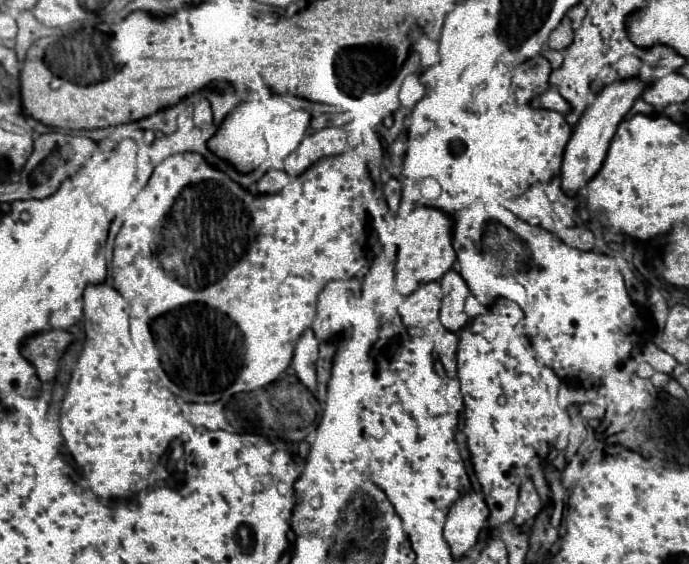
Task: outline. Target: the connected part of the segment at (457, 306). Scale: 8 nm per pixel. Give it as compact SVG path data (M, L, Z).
M447 271L441 277L441 309L439 309L439 321L443 327L447 327L453 333L459 333L469 317L465 313L465 297L469 295L469 287L463 281L463 277L455 271Z

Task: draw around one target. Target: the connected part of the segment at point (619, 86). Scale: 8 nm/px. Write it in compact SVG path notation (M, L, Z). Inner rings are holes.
M639 78L611 83L585 109L585 113L577 121L577 125L565 145L565 155L563 155L563 165L561 165L561 187L567 195L579 193L585 187L585 183L589 183L589 179L593 179L593 175L597 175L597 171L601 169L601 163L605 161L605 151L617 131L617 125L627 115L627 111L633 107L635 99L641 95L641 91L644 91L645 87L648 87L648 84Z

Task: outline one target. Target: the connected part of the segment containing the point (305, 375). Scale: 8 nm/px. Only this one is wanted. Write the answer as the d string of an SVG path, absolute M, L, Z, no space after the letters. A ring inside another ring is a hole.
M307 329L301 339L295 343L295 355L293 355L293 367L297 371L297 377L309 387L315 387L315 361L317 361L317 345L319 339L311 329Z

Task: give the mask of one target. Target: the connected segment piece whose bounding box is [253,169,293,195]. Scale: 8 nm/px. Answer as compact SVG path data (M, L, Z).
M271 169L271 171L267 171L267 173L253 185L253 189L255 189L255 193L259 193L259 195L273 193L273 191L281 191L281 187L285 187L285 183L289 183L291 179L293 179L291 175L287 175L287 173L283 173L283 171Z

